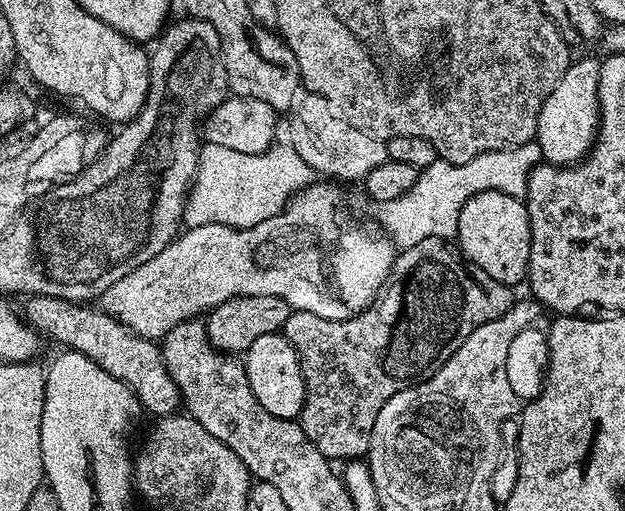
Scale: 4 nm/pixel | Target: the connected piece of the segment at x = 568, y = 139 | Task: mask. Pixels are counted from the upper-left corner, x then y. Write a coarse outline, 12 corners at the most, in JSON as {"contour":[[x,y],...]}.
{"contour":[[576,59],[534,113],[534,143],[560,166],[597,130],[600,61]]}

